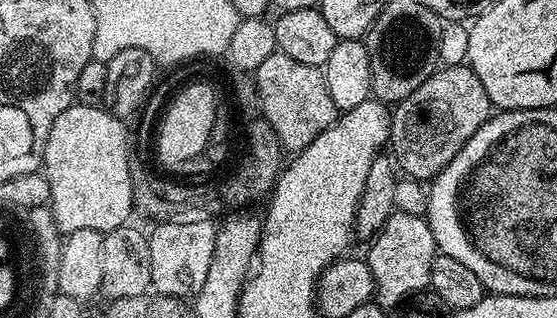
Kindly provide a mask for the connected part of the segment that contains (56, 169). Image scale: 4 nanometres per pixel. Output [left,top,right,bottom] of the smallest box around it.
[42,102,133,234]

